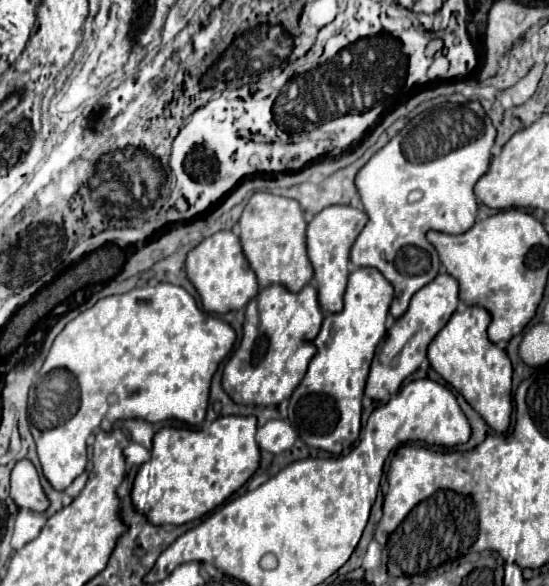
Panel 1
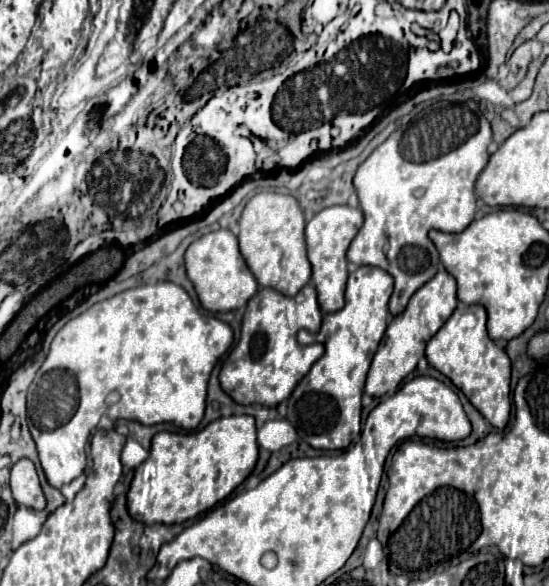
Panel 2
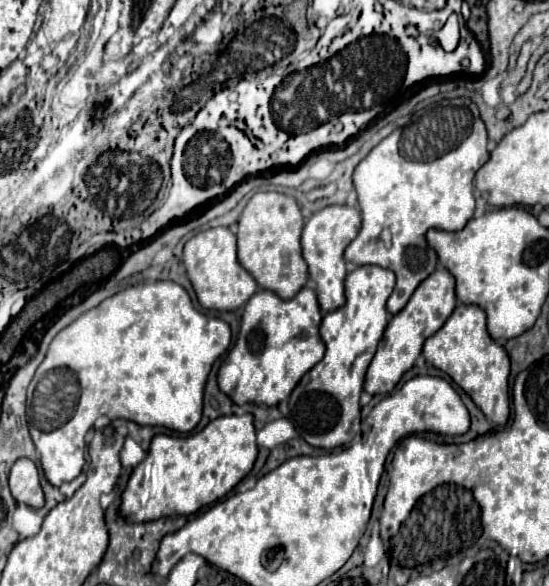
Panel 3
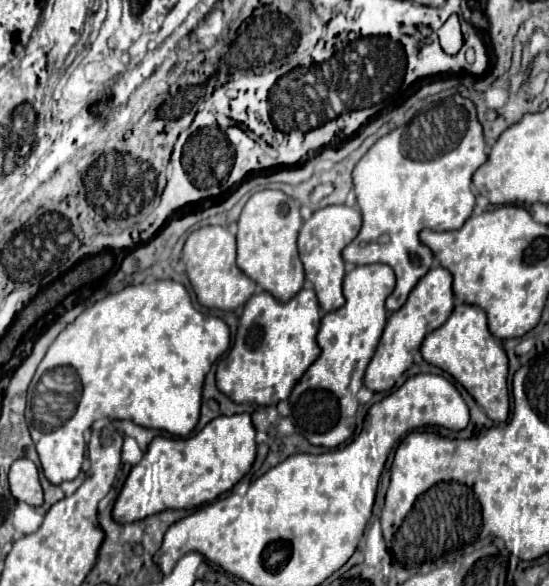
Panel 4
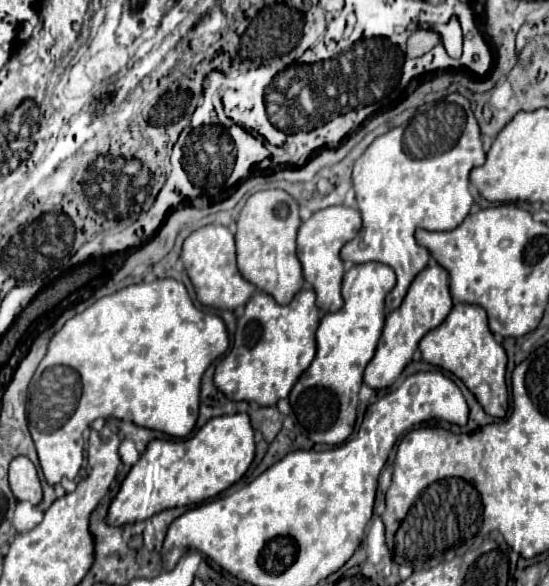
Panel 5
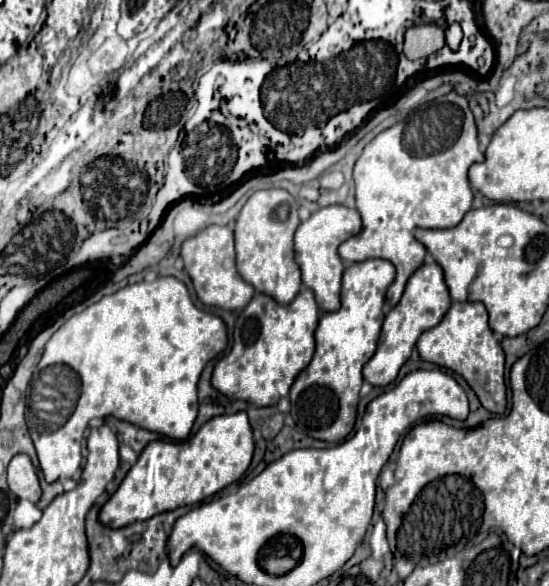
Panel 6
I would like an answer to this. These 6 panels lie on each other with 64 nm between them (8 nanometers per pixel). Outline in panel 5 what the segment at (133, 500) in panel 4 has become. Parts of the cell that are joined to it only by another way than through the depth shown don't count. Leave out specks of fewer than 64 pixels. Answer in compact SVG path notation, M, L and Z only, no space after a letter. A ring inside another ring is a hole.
M248 414L218 416L208 420L186 440L154 440L124 478L118 494L108 506L108 524L124 526L146 520L176 506L194 506L218 496L238 482L254 458L254 430Z

